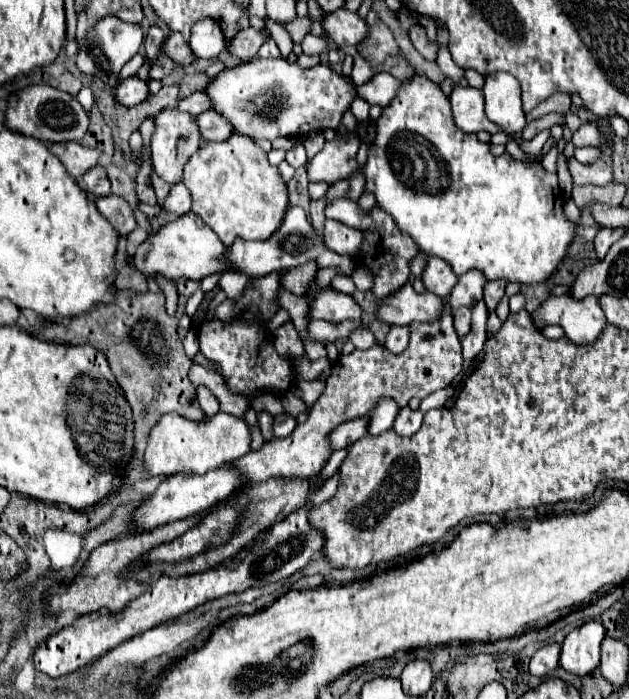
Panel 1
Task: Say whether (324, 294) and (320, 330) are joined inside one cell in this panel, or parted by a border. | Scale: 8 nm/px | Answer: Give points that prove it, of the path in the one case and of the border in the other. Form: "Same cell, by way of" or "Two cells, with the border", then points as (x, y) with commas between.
Two cells, with the border (310, 319), (328, 321), (332, 324), (341, 324), (345, 321), (352, 321), (356, 324), (359, 324), (361, 322)

